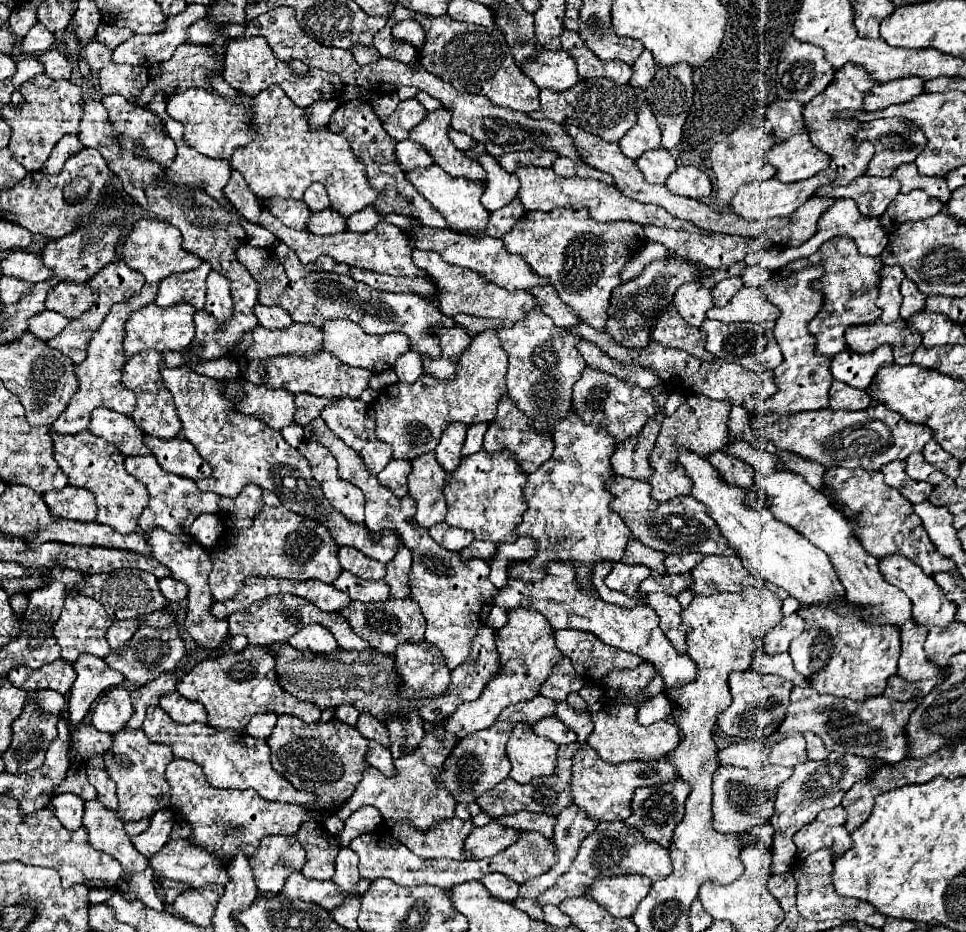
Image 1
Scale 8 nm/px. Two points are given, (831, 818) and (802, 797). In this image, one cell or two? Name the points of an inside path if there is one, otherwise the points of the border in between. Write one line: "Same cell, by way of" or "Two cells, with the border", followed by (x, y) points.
Two cells, with the border (796, 863), (797, 847), (793, 840), (794, 835), (802, 827), (813, 823), (818, 813), (841, 806)

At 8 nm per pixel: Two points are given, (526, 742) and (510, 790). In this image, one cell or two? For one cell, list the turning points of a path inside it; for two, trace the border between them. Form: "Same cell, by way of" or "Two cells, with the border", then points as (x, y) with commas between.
Two cells, with the border (509, 776), (516, 783), (526, 784), (536, 777), (554, 774), (557, 771), (557, 752), (559, 746)

